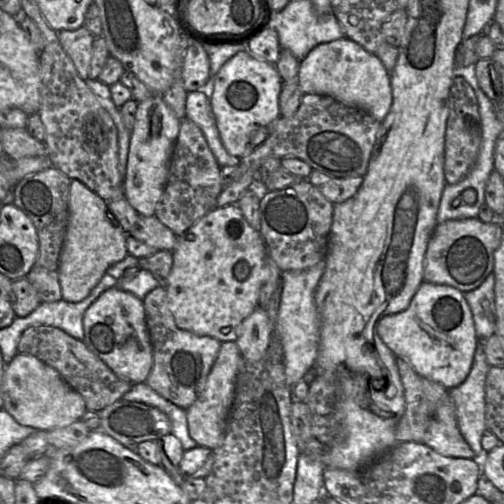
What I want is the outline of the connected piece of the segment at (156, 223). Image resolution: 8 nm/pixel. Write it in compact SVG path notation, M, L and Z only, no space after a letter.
M155 215L150 217L139 216L128 235L157 251L172 252L177 241L177 236L162 224Z

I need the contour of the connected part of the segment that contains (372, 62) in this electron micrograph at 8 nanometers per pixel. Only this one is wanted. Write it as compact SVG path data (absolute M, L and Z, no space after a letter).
M347 37L313 48L300 62L297 81L303 94L330 96L346 106L367 112L380 123L393 101L390 75L382 62Z

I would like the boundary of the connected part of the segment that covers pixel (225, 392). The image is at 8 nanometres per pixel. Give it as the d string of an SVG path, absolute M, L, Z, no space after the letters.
M221 342L202 392L186 409L189 435L198 446L215 450L223 443L227 417L234 399L236 378L244 361L236 342Z

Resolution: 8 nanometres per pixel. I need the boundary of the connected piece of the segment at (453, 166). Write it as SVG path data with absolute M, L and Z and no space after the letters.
M455 75L449 92L449 113L445 131L444 176L446 184L455 184L469 173L477 160L481 139L481 120L474 90L463 76Z

